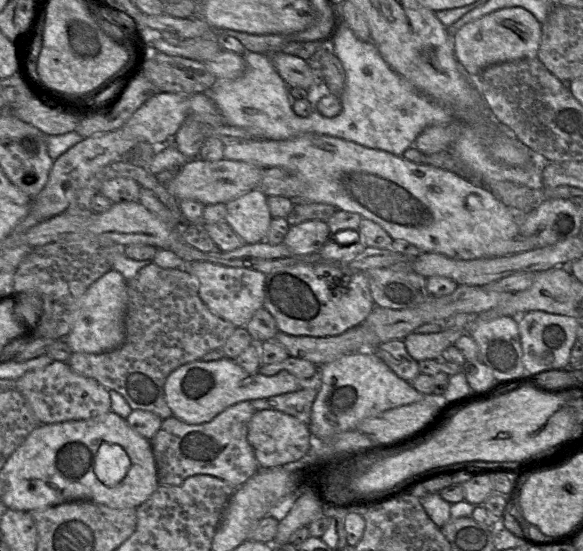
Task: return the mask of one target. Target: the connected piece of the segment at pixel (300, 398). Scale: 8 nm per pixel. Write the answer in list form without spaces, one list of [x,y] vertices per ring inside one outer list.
[[[319,377],[306,383],[298,391],[251,400],[252,405],[259,410],[277,410],[291,415],[309,425],[313,402],[319,390]]]

